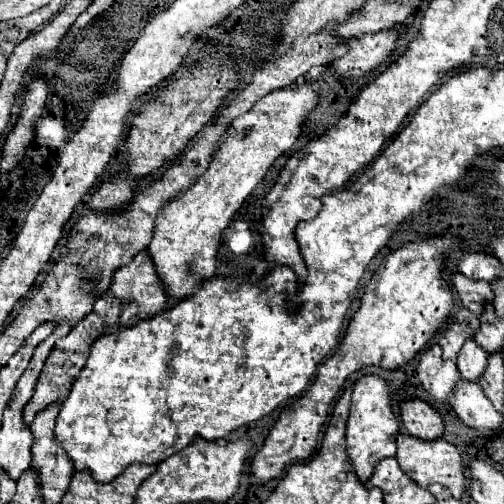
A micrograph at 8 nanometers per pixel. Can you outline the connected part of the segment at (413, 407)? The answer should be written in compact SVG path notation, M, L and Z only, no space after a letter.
M412 398L400 404L400 416L404 430L422 440L436 440L442 436L444 424L436 410L432 410L424 400Z

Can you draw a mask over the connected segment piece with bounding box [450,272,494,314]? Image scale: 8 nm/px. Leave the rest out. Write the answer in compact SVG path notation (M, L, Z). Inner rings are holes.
M454 272L454 274L450 274L450 282L452 282L452 288L458 292L464 308L472 310L474 314L484 312L484 308L482 308L484 300L492 302L494 294L486 280L472 280L460 272Z

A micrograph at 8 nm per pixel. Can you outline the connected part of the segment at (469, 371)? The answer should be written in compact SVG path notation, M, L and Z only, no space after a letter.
M466 340L464 346L460 348L460 356L456 358L460 376L468 382L478 382L480 376L484 374L486 358L488 358L488 352L484 352L474 340Z

